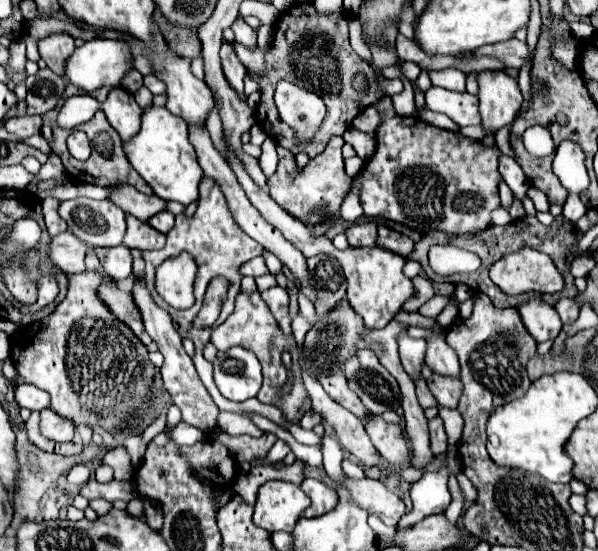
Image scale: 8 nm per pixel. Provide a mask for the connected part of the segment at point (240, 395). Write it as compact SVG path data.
M241 346L217 352L213 368L215 384L227 400L245 402L257 396L261 388L261 364L253 352Z

